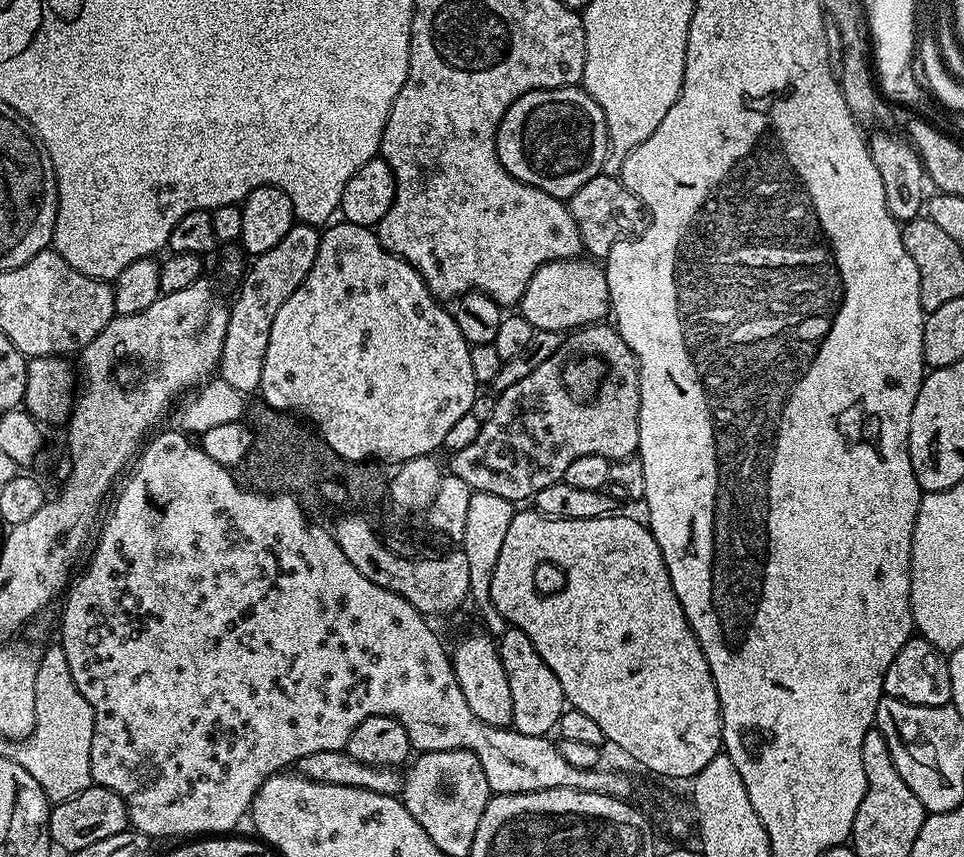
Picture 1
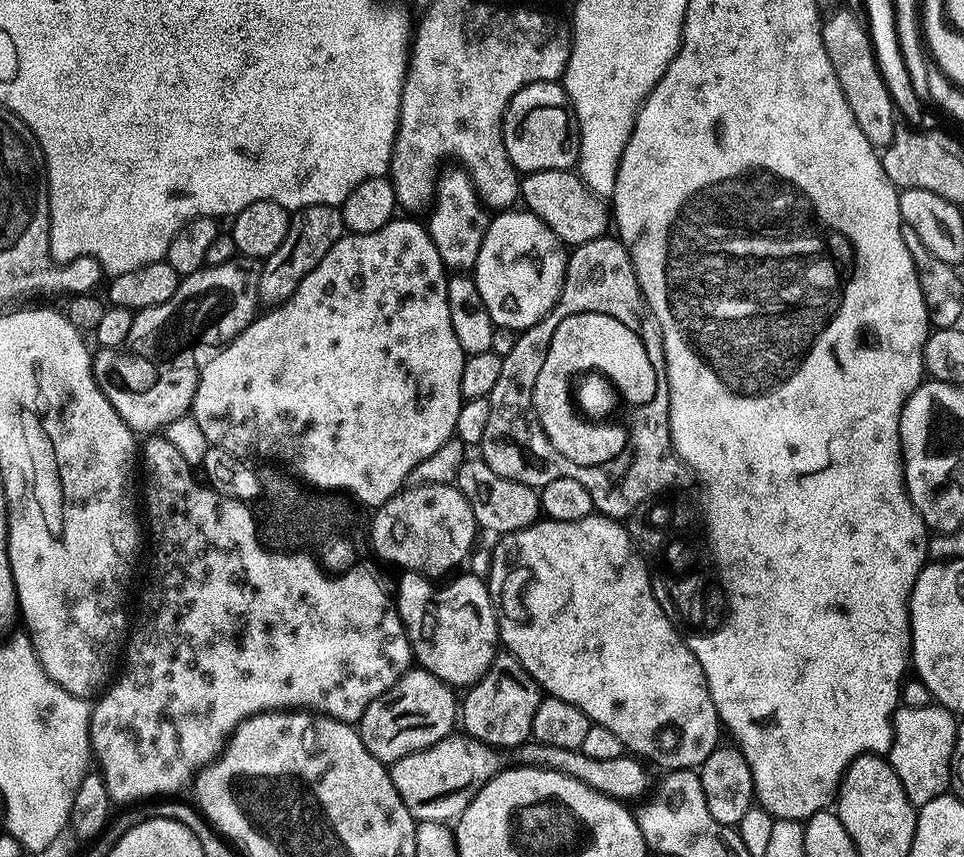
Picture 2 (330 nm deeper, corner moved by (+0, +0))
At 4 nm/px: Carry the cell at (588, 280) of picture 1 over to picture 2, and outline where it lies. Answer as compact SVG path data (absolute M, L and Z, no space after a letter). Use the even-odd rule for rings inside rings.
M504 210L489 219L474 265L474 279L492 323L497 328L523 330L534 327L558 302L568 256L562 241L535 214L516 211Z

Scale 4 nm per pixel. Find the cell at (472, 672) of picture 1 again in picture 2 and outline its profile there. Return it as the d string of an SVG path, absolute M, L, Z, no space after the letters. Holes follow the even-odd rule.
M408 570L399 577L403 583L401 602L406 634L412 647L415 663L428 672L434 673L440 680L453 686L471 686L486 674L492 660L498 655L500 628L496 624L496 605L492 603L492 595L488 593L488 585L483 579L471 574L460 576L441 588L435 588L433 581L427 575L416 570Z

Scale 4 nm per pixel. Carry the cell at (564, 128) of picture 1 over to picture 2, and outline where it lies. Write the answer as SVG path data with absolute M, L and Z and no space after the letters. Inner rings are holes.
M545 82L518 90L504 115L504 141L510 162L521 174L571 169L581 159L580 127L563 87L556 82Z

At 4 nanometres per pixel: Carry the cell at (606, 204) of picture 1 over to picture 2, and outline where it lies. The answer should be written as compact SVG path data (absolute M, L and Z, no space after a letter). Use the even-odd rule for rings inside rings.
M567 168L538 170L521 175L520 200L527 211L535 214L568 246L590 242L605 235L610 228L610 212L605 203L584 185L575 171Z

